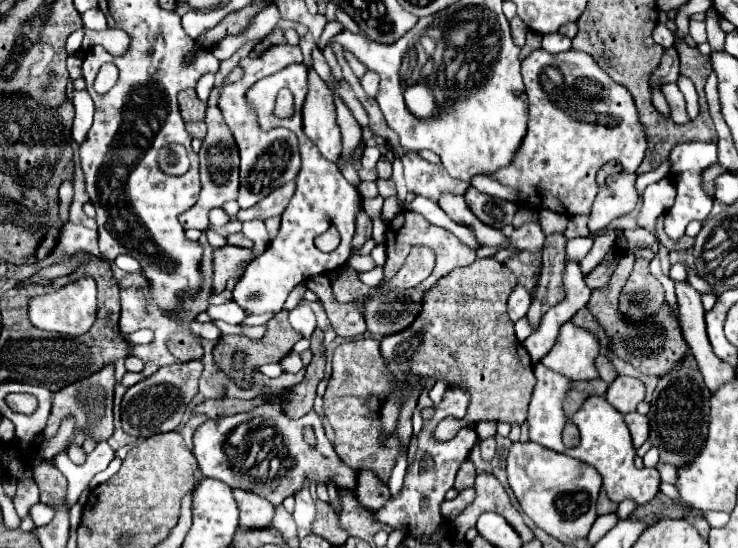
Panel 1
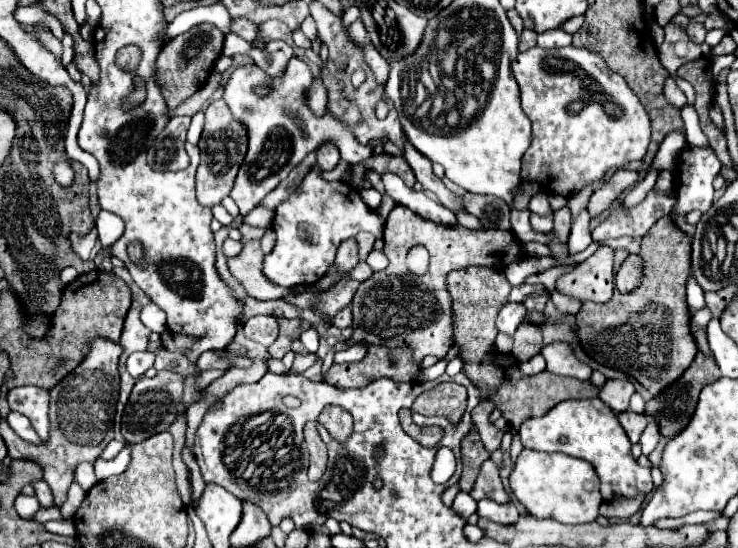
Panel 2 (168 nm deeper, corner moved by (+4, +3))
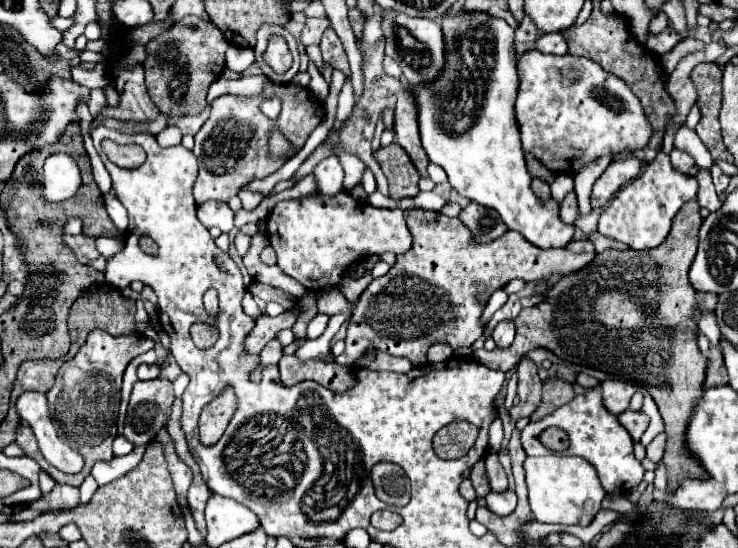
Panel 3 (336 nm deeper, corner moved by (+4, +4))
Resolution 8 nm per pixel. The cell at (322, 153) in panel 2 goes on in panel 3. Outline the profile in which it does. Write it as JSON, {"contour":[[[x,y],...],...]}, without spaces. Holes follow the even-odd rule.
{"contour":[[[328,156],[316,166],[314,178],[316,178],[316,186],[318,186],[316,194],[320,194],[320,196],[332,198],[344,190],[344,170],[336,156]]]}

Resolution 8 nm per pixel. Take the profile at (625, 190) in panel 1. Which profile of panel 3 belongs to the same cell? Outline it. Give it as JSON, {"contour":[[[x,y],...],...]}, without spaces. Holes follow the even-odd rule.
{"contour":[[[634,156],[612,162],[606,168],[606,172],[594,182],[592,196],[590,196],[592,208],[604,208],[624,184],[632,182],[640,174],[640,166],[642,166],[642,162]]]}

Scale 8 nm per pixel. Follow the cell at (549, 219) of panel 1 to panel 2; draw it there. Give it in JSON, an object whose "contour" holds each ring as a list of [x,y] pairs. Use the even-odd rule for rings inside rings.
{"contour":[[[536,193],[536,195],[530,199],[530,205],[528,205],[528,209],[530,209],[532,213],[536,213],[536,215],[542,215],[542,217],[546,217],[546,215],[552,215],[552,209],[550,209],[548,195],[546,195],[546,193]]]}

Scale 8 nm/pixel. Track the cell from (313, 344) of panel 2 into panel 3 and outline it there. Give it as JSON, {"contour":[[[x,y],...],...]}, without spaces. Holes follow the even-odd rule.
{"contour":[[[318,314],[310,324],[308,324],[308,338],[318,338],[318,336],[322,336],[324,334],[324,330],[326,330],[326,326],[328,326],[328,320],[330,320],[330,316],[326,316],[326,314]]]}

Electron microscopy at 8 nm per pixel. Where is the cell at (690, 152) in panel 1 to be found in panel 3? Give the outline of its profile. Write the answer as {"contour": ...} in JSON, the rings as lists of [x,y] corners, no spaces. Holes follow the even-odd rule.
{"contour":[[[700,170],[700,174],[696,176],[700,188],[698,188],[698,202],[702,208],[710,210],[710,212],[716,212],[718,208],[722,208],[722,200],[718,198],[716,190],[714,190],[714,184],[712,184],[712,178],[710,178],[710,172],[708,170]]]}

